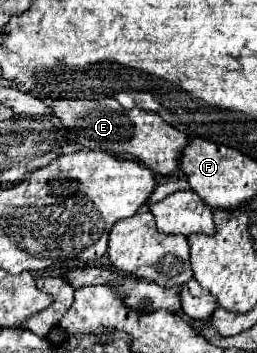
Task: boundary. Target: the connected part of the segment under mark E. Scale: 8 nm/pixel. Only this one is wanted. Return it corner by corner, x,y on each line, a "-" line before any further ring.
115,98
101,100
45,100
49,108
53,108
53,116
57,116
63,126
71,132
71,140
89,148
103,150
113,154
129,154
139,160
143,166
151,168
159,176
169,176
179,166
179,152
187,144
187,136
173,126
165,124
165,120
157,112
145,112
139,108
125,110
117,104

